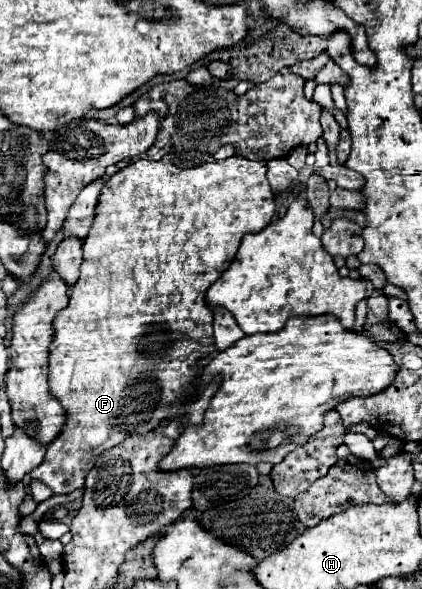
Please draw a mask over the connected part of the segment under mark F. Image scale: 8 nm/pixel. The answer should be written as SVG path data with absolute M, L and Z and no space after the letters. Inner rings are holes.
M192 151L192 157L188 153L184 155L176 155L176 163L164 163L164 161L136 161L130 163L128 167L124 167L120 173L108 177L98 205L96 205L96 217L94 223L90 227L88 237L84 239L82 251L84 251L84 261L80 267L80 277L74 283L74 287L70 289L70 301L68 305L58 311L56 319L54 319L54 339L50 343L50 375L48 375L48 385L50 385L50 393L52 397L56 397L60 401L60 405L66 411L66 423L62 427L62 431L58 433L58 437L54 441L48 443L44 461L30 471L32 479L38 479L42 483L46 483L54 493L72 493L74 489L84 487L84 479L88 475L88 471L94 467L96 457L100 453L104 453L106 449L112 449L116 445L120 445L126 437L130 435L144 435L148 431L152 431L162 419L182 419L186 415L186 423L192 425L200 425L202 423L202 415L206 411L210 399L212 399L218 385L220 385L220 377L216 377L212 383L208 384L202 391L191 397L193 391L188 387L201 374L201 369L197 367L198 359L210 355L212 351L216 351L214 347L214 339L212 339L212 311L206 303L206 291L208 287L228 269L228 263L234 259L238 245L242 241L242 237L246 233L256 233L260 229L264 229L272 215L274 215L274 193L268 185L266 179L266 163L264 161L250 161L244 157L228 157L222 161L214 161L210 155L206 153L196 153ZM188 399L192 399L192 405L188 406Z

